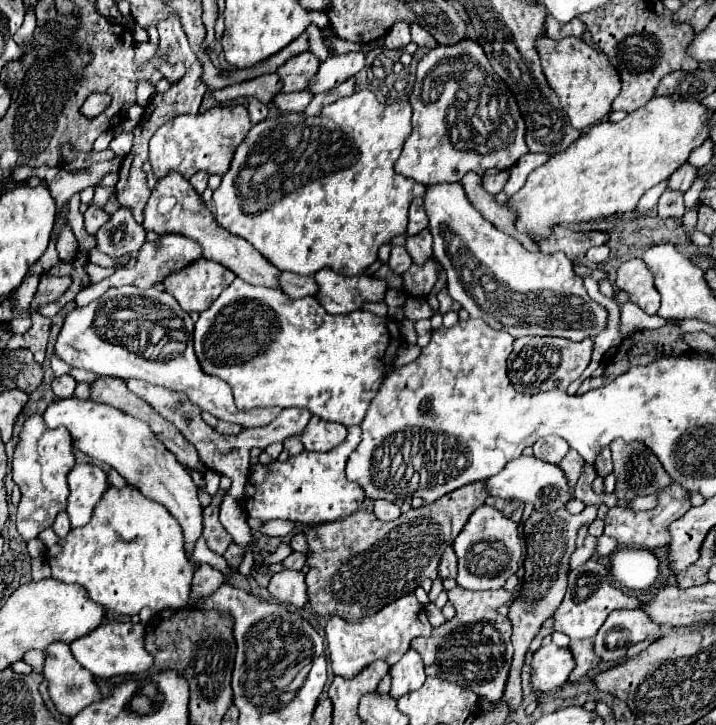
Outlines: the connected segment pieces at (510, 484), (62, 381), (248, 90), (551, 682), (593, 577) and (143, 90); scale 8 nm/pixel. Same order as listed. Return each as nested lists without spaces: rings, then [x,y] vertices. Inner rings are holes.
[[[520,455],[518,459],[510,461],[498,475],[488,479],[488,491],[494,497],[518,499],[522,503],[532,503],[534,511],[556,511],[556,509],[566,507],[572,499],[570,485],[568,485],[564,471],[554,463],[550,465],[546,461],[536,459],[534,455],[530,455],[530,457]]]
[[[62,375],[62,377],[56,377],[52,381],[52,391],[56,393],[56,396],[59,398],[70,398],[74,396],[74,391],[76,388],[77,382],[70,375]],[[66,389],[66,391],[64,391]]]
[[[276,73],[270,75],[262,75],[250,81],[242,81],[224,89],[214,89],[212,97],[218,103],[226,103],[226,101],[234,101],[238,97],[256,97],[262,103],[270,103],[274,99],[274,95],[282,89],[282,81],[278,81]]]
[[[554,643],[542,645],[534,651],[532,659],[532,687],[534,691],[552,691],[568,681],[574,669],[574,657],[568,647],[556,647]]]
[[[588,559],[584,565],[568,573],[568,591],[562,605],[554,613],[554,629],[566,633],[570,639],[594,639],[608,613],[614,609],[640,609],[642,601],[628,597],[610,583],[610,571],[596,559]]]
[[[142,81],[142,83],[138,85],[138,103],[140,103],[140,105],[150,103],[152,95],[154,95],[154,85],[150,85],[150,83]]]

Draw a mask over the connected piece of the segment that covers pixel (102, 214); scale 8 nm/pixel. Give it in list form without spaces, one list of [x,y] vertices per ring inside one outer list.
[[[91,204],[83,216],[86,232],[95,235],[96,231],[108,221],[111,215]]]

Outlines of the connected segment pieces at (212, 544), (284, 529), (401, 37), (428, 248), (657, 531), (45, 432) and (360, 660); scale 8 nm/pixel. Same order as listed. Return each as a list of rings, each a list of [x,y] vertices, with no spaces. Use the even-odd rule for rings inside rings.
[[[220,489],[214,497],[212,497],[212,503],[204,509],[204,529],[202,529],[202,535],[206,537],[206,543],[208,547],[222,555],[226,551],[226,547],[232,543],[232,537],[228,535],[228,531],[222,527],[222,523],[218,521],[218,511],[220,511],[220,503],[224,499],[226,491]]]
[[[276,519],[276,521],[266,521],[264,527],[262,527],[262,533],[264,535],[272,535],[272,537],[286,537],[290,535],[294,529],[298,529],[300,523],[296,521],[282,521],[282,519]]]
[[[398,21],[390,31],[388,31],[388,35],[386,35],[386,39],[384,39],[384,45],[388,47],[388,49],[400,49],[400,47],[404,47],[404,45],[408,45],[410,43],[410,29],[408,29],[408,23],[402,23],[402,21]]]
[[[420,231],[418,235],[412,235],[412,237],[406,237],[406,249],[412,257],[414,263],[422,265],[428,257],[432,257],[432,235],[430,231]]]
[[[672,483],[672,485],[664,487],[662,491],[658,491],[658,505],[654,509],[634,513],[634,511],[612,507],[604,519],[604,535],[616,539],[620,549],[622,547],[640,547],[640,549],[666,547],[670,543],[668,525],[674,519],[678,519],[680,515],[684,515],[690,507],[692,507],[690,505],[690,493],[686,489],[682,489],[678,483]]]
[[[32,415],[26,419],[12,461],[12,479],[22,491],[16,515],[16,529],[24,537],[24,541],[34,539],[46,527],[52,527],[56,515],[66,507],[68,499],[66,475],[70,473],[74,463],[76,461],[72,451],[72,439],[66,427],[48,429],[42,421],[42,415]]]
[[[404,595],[358,623],[346,623],[342,617],[332,615],[325,627],[325,639],[330,651],[332,671],[342,677],[354,677],[364,667],[368,667],[376,659],[384,659],[388,665],[400,661],[400,657],[410,649],[410,641],[414,637],[428,637],[432,633],[430,623],[422,623],[418,619],[422,605],[418,603],[416,595]]]

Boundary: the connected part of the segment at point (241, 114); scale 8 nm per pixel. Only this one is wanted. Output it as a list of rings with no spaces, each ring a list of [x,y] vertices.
[[[224,105],[212,107],[206,113],[198,115],[180,115],[166,125],[162,125],[154,137],[150,139],[150,165],[156,179],[162,179],[170,171],[178,171],[184,179],[190,179],[198,171],[206,171],[210,175],[226,175],[230,169],[230,159],[234,155],[234,147],[246,139],[252,123],[248,117],[248,109],[244,105]]]

